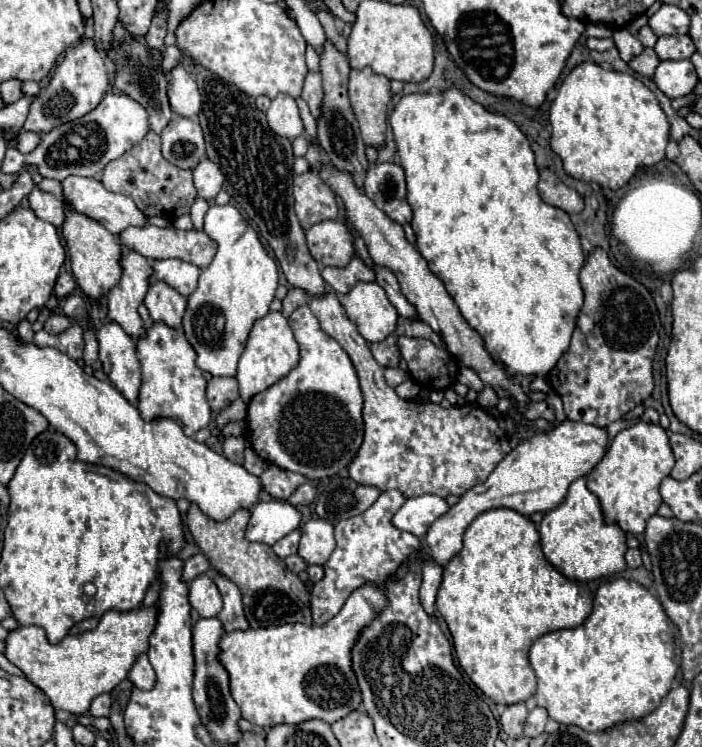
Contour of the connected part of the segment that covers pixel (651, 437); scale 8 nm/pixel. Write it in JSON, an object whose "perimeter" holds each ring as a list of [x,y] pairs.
{"perimeter":[[[638,420],[620,430],[610,442],[600,464],[588,474],[588,490],[600,498],[606,522],[616,522],[628,534],[642,534],[646,520],[658,512],[662,496],[658,486],[674,468],[674,454],[668,442],[668,432],[660,424]]]}

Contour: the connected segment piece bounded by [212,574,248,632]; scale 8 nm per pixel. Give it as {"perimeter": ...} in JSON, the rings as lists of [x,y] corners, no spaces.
{"perimeter":[[[216,574],[212,580],[218,586],[222,600],[224,600],[224,608],[218,614],[218,620],[222,622],[224,630],[226,632],[248,630],[248,622],[244,618],[244,608],[242,608],[242,594],[240,594],[238,586],[222,574]]]}

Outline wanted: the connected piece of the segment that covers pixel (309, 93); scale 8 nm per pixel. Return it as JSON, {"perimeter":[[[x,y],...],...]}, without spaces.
{"perimeter":[[[308,72],[306,82],[304,82],[302,98],[308,102],[308,108],[310,108],[312,116],[318,120],[322,116],[322,98],[324,98],[324,88],[322,88],[320,74]]]}

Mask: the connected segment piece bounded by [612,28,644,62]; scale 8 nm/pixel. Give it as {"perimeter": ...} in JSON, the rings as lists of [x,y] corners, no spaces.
{"perimeter":[[[626,28],[614,30],[612,38],[614,38],[616,48],[620,50],[620,58],[622,58],[624,62],[630,62],[634,56],[638,56],[638,54],[644,50],[644,46],[640,44],[640,40],[638,40],[636,36],[632,36]]]}

